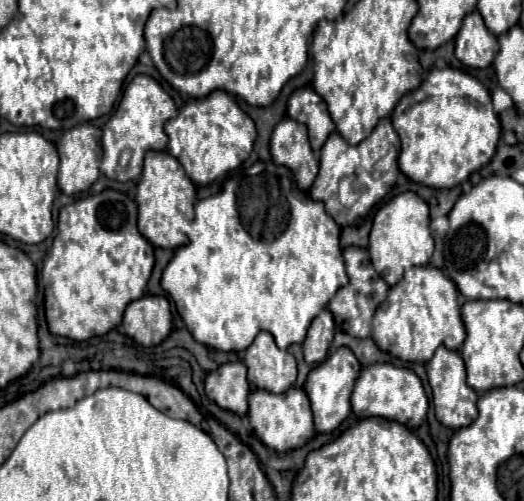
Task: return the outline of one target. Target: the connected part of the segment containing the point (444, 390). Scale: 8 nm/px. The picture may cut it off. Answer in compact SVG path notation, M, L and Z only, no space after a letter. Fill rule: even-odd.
M443 345L435 351L433 359L427 363L427 375L429 385L433 391L433 407L437 419L451 429L459 429L465 425L471 425L471 421L477 417L477 393L467 385L465 379L465 363L461 361L461 355L453 349L445 349Z

